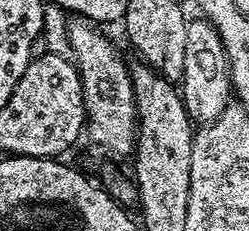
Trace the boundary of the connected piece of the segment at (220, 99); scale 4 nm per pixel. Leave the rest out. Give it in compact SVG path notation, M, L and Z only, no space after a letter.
M191 19L184 30L184 70L180 81L180 91L184 110L190 115L191 121L195 125L201 126L211 124L213 120L220 118L220 114L232 102L232 89L230 86L230 67L224 54L224 44L220 42L220 34L216 30L216 26L212 26L209 20L197 19Z

